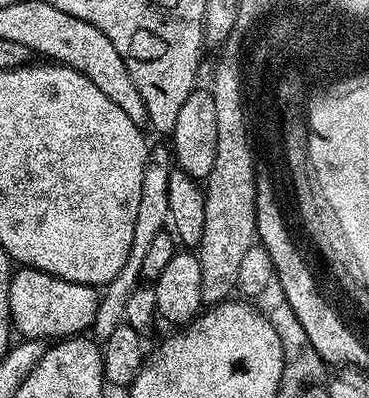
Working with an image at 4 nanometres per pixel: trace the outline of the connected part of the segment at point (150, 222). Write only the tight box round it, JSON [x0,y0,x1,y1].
[91,146,173,341]

